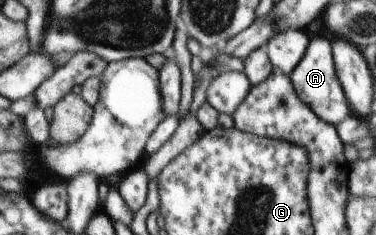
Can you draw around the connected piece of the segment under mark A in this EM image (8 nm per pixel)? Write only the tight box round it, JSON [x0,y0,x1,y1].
[289,34,353,129]

